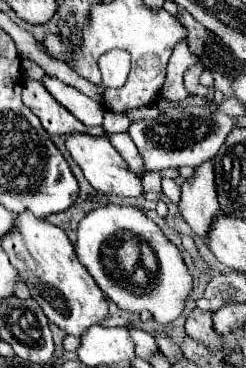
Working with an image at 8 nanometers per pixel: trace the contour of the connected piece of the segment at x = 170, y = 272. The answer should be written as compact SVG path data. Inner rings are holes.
M112 203L92 209L90 213L84 215L84 219L78 225L78 239L76 239L74 251L80 263L88 269L88 273L94 277L98 287L104 291L104 295L112 299L122 311L136 313L136 315L142 311L150 311L154 319L162 325L168 325L182 315L184 305L194 287L192 275L182 259L180 249L174 243L170 243L164 237L162 229L150 217L146 217L140 209L112 205ZM124 231L130 233L132 239L138 237L138 241L146 241L156 253L158 271L154 277L150 277L150 283L146 289L138 287L134 281L134 273L142 263L140 259L134 259L134 249L130 249L128 245L122 245L120 235Z

